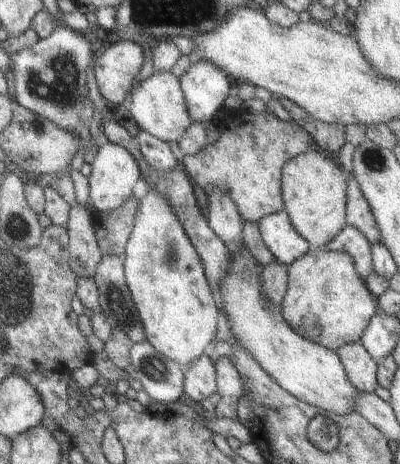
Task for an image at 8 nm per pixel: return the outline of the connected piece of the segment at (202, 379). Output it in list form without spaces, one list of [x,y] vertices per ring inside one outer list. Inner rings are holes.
[[[205,352],[184,369],[183,395],[199,402],[214,391],[215,363],[208,358],[208,352]]]

